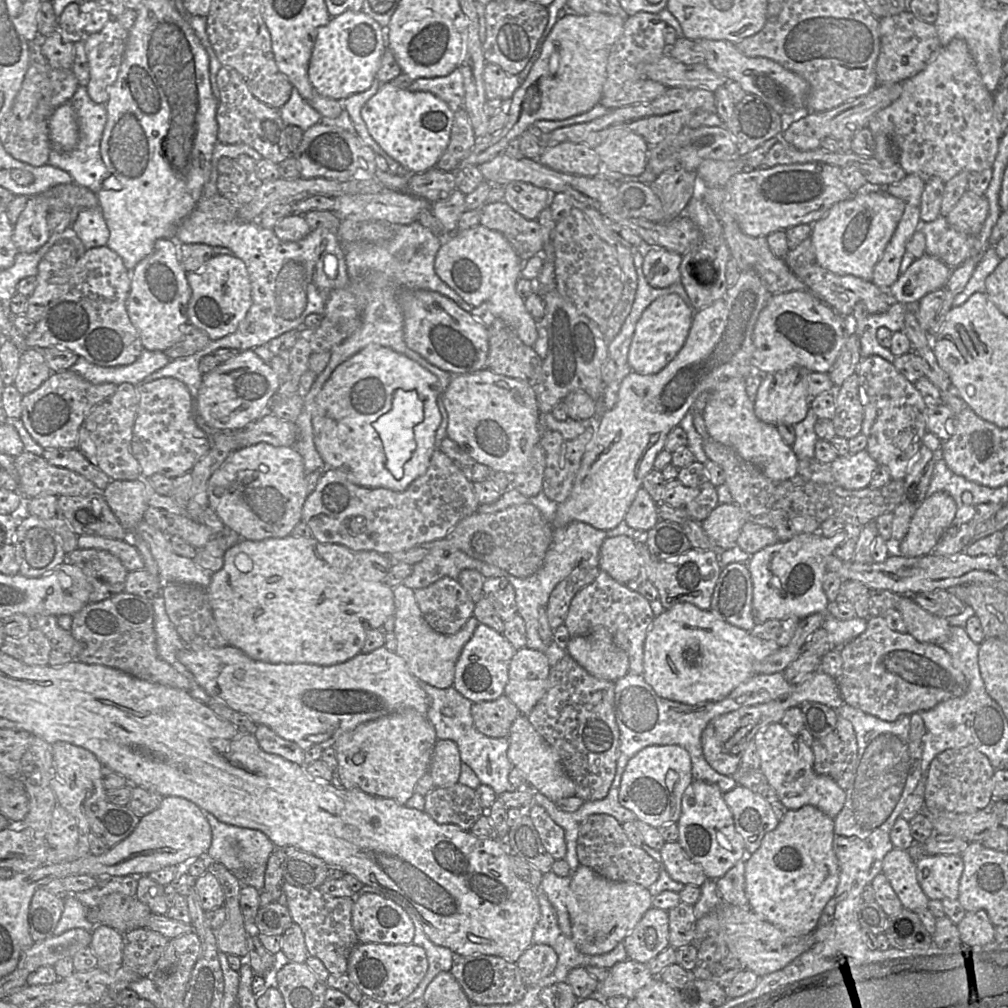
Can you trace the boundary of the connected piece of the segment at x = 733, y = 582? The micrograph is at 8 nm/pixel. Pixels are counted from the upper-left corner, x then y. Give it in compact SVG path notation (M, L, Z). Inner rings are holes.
M734 562L723 567L710 610L731 625L750 632L755 626L752 604L752 579L747 564Z

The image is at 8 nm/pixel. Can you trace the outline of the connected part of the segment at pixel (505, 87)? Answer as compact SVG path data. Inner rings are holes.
M486 63L483 82L487 99L512 100L521 82L517 75L508 74L499 65Z

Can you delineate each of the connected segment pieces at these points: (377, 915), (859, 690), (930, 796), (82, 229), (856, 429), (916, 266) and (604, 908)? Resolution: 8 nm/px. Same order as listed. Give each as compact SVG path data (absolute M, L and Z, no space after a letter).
M373 893L361 895L352 907L352 927L359 943L411 944L415 933L408 913L393 900Z
M882 616L868 618L866 630L839 651L842 669L835 679L844 702L888 722L896 721L900 716L930 710L942 701L963 696L968 690L966 676L955 666L946 650L936 644L920 642L908 632L891 630Z
M969 745L947 749L930 763L924 790L924 808L955 813L971 813L987 808L993 801L995 769L986 755Z
M99 206L81 210L72 223L72 229L76 232L86 250L107 246L109 230Z
M857 373L848 377L834 390L836 412L832 419L836 435L847 440L861 433L864 409L859 398L859 379Z
M924 254L915 259L887 290L893 302L918 303L926 294L943 289L952 269L939 257Z
M579 865L570 883L566 906L577 949L587 955L612 951L653 907L650 891L636 883L611 881L591 868Z

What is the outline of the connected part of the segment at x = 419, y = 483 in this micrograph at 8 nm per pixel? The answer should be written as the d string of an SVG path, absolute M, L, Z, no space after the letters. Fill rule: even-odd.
M436 448L426 472L401 492L358 486L347 480L340 471L325 468L315 490L305 500L301 521L310 527L312 537L319 542L342 544L354 551L376 551L382 555L392 555L445 537L460 520L477 512L479 506L473 483L445 453Z

